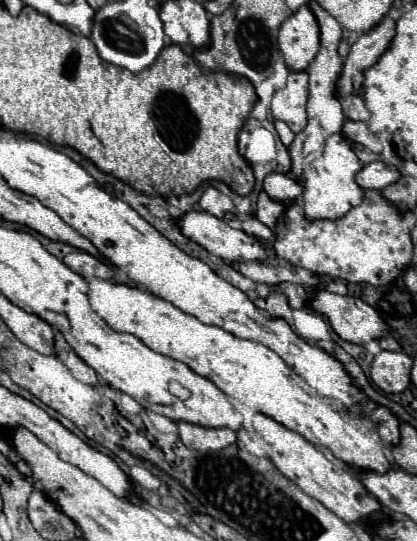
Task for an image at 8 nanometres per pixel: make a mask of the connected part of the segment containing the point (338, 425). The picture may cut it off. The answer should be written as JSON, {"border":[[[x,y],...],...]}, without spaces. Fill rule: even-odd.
{"border":[[[91,279],[89,301],[91,307],[115,329],[139,337],[153,351],[173,357],[189,365],[195,373],[213,381],[229,399],[241,401],[257,413],[271,417],[283,427],[299,433],[315,447],[323,447],[335,459],[343,461],[349,469],[359,471],[391,471],[393,465],[383,453],[383,445],[377,437],[365,433],[373,425],[362,423],[360,428],[353,419],[333,409],[327,401],[311,395],[303,385],[295,383],[293,371],[285,361],[261,343],[235,337],[215,325],[205,325],[199,319],[183,313],[171,303],[149,295],[137,287]]]}

